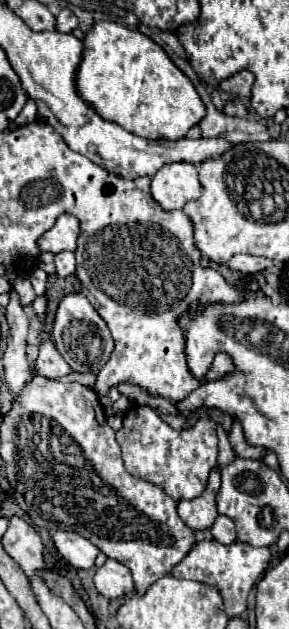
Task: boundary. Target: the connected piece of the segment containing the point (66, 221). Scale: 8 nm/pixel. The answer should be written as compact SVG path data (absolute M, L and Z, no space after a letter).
M64 214L62 218L58 218L58 222L46 234L42 234L38 244L42 250L52 252L52 254L58 254L64 250L74 252L78 234L80 234L78 218L74 218L72 214Z

